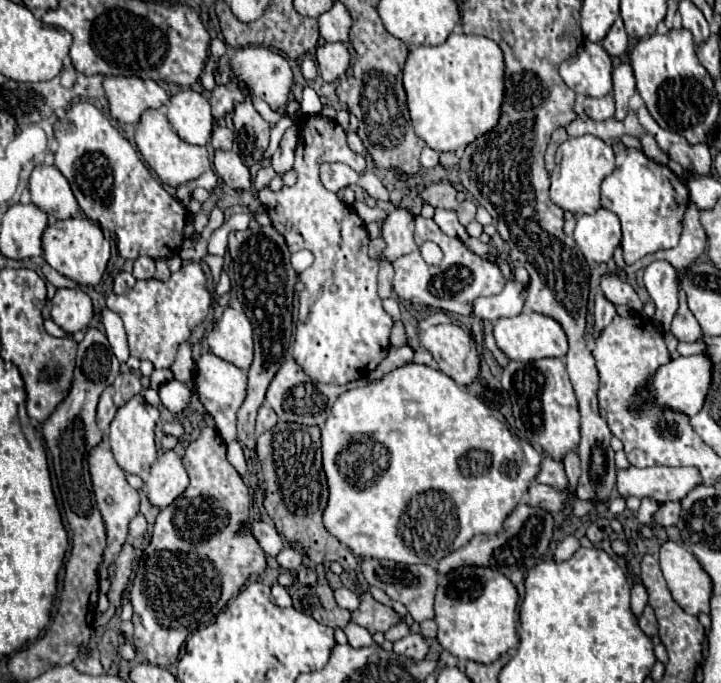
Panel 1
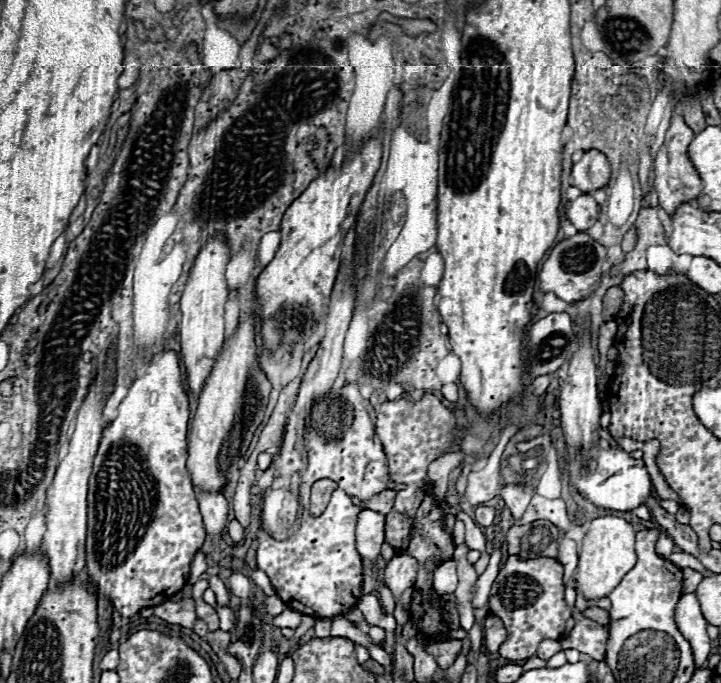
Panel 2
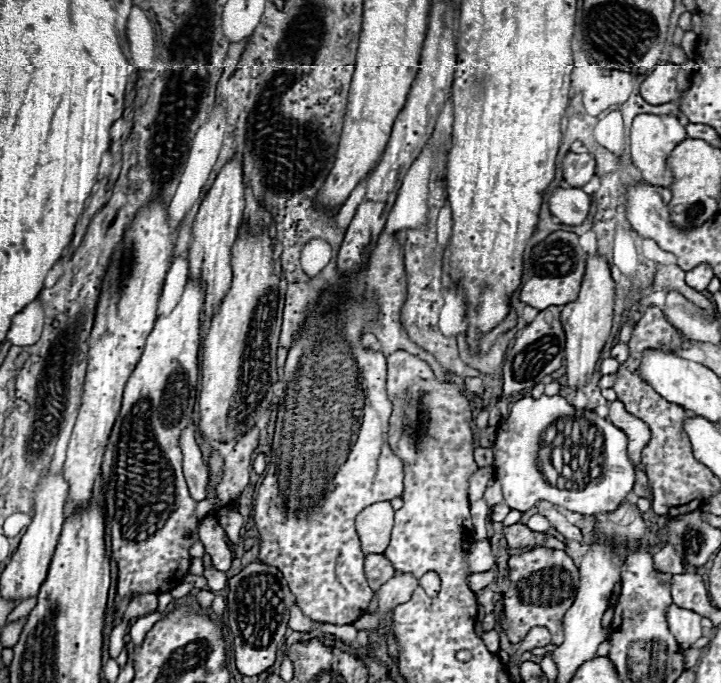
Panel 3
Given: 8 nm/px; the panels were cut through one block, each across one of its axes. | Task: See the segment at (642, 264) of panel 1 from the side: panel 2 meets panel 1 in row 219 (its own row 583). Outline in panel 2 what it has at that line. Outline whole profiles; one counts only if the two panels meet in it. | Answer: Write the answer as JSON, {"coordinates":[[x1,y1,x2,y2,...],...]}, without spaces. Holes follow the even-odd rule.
{"coordinates":[[684,568,682,572,684,572,684,594,694,592,694,590,698,588,698,584,702,582,702,578,704,578,704,576,702,576,700,572,692,570,692,568]]}

